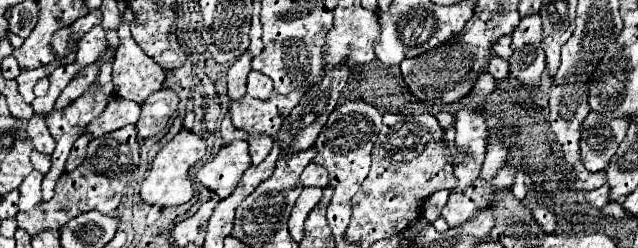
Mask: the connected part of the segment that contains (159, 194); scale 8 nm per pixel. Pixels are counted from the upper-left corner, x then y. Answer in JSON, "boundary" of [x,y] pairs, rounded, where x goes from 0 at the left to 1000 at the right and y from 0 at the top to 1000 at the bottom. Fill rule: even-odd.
{"boundary":[[[284,520],[243,625],[234,714],[221,738],[221,802],[234,827],[249,827],[249,835],[271,835],[271,827],[293,819],[303,794],[303,746],[296,730],[296,673],[306,665],[321,625],[321,609],[324,609],[324,593],[312,544],[306,544],[293,520]]]}

